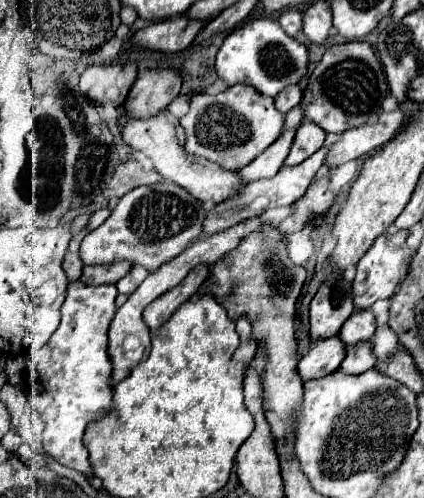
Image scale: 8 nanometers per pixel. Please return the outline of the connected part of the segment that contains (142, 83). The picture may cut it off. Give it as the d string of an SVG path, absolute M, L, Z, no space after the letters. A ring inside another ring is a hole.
M146 69L134 81L124 107L130 117L152 117L178 97L180 85L182 77L176 69Z

